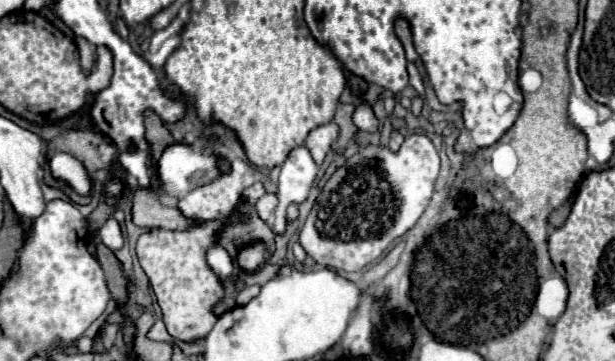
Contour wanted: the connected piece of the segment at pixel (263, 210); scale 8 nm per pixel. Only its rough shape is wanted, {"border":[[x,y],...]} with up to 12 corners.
{"border":[[266,193],[255,204],[263,221],[277,207],[277,194]]}

